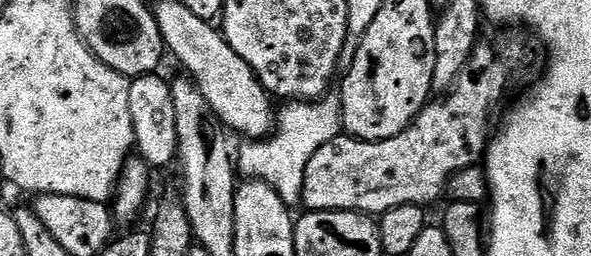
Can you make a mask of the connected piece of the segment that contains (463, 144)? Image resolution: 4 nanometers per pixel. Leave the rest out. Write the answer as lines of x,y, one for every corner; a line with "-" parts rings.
522,32
502,33
506,34
500,35
495,42
479,41
464,72
455,80
454,87
445,96
439,97
442,98
439,102
427,102
426,107
415,116
413,124
404,132
379,142
362,142
358,138
339,136
324,144
324,148
320,148
312,160
308,160
308,168
304,172
302,206
307,211
354,210
357,214
381,216
404,204
426,208
429,207
429,202
436,201
438,197
441,199
453,174
483,161
495,129
494,117
502,106
506,90
518,90
521,86
533,87
539,77
540,62
538,66
535,43
530,43
524,35
518,34

